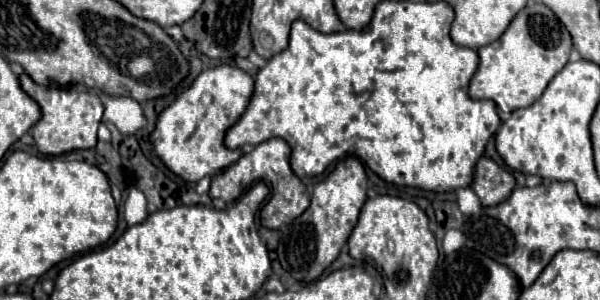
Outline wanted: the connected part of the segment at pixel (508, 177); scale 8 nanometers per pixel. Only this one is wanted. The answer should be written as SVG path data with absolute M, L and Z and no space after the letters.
M481 157L477 161L475 179L473 179L471 189L479 195L479 199L485 207L503 203L503 199L507 199L507 195L511 195L515 185L517 185L517 181L515 181L513 173L509 173L505 167L499 167L493 159Z

